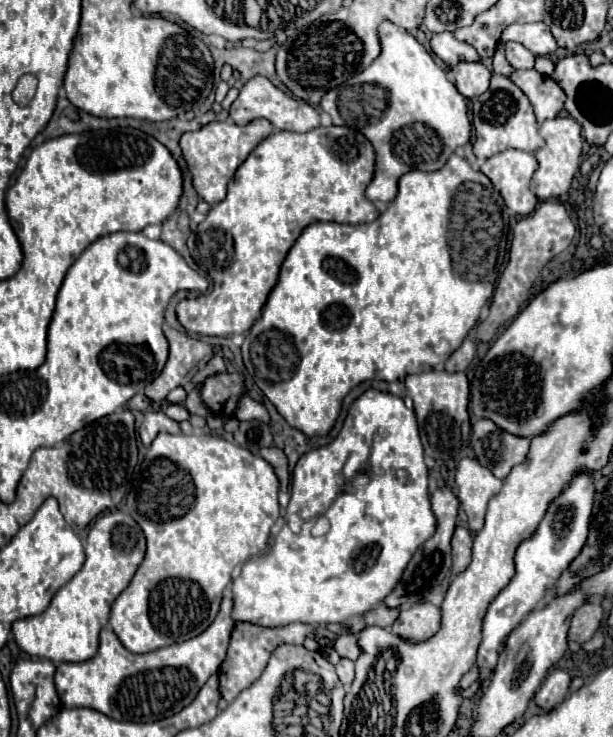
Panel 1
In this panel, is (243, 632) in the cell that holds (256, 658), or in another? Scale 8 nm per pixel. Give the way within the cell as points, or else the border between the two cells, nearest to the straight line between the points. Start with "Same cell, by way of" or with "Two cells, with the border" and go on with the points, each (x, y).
Same cell, by way of (259, 652)

